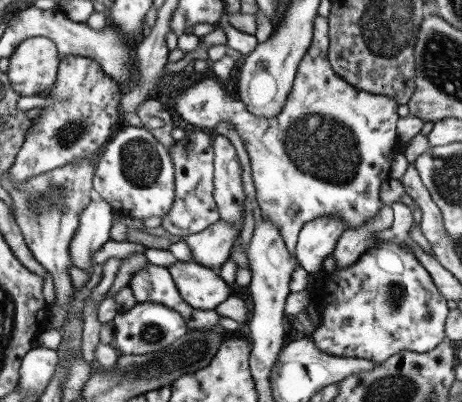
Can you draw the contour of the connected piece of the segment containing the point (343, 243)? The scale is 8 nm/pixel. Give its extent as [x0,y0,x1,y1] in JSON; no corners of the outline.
[331,204,393,269]

